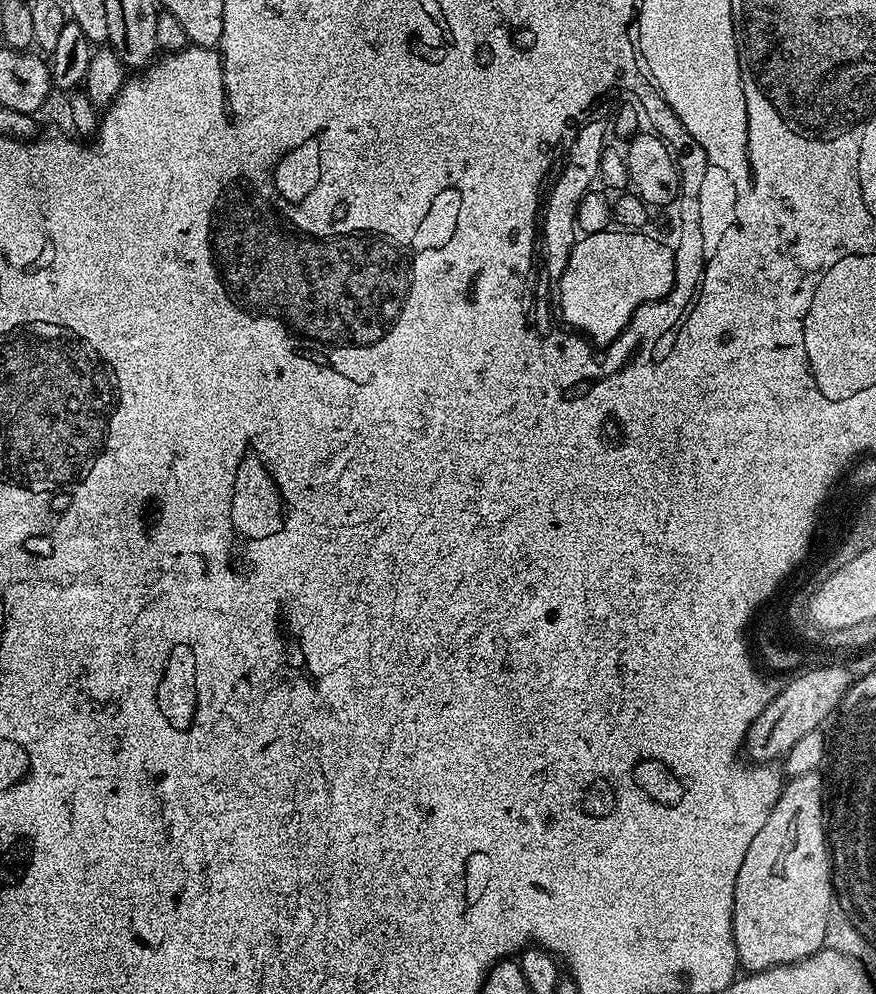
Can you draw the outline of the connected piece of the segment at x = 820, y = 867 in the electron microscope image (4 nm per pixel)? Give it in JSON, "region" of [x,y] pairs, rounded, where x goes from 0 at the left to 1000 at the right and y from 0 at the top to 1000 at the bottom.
{"region":[[[937,778],[905,781],[894,790],[893,796],[874,831],[865,835],[852,863],[847,863],[847,875],[842,875],[842,887],[838,887],[838,911],[836,912],[836,947],[840,953],[840,965],[850,979],[872,978],[886,974],[889,966],[905,967],[910,962],[928,959],[941,953],[945,922],[952,918],[950,892],[950,866],[943,840],[943,805]]]}

